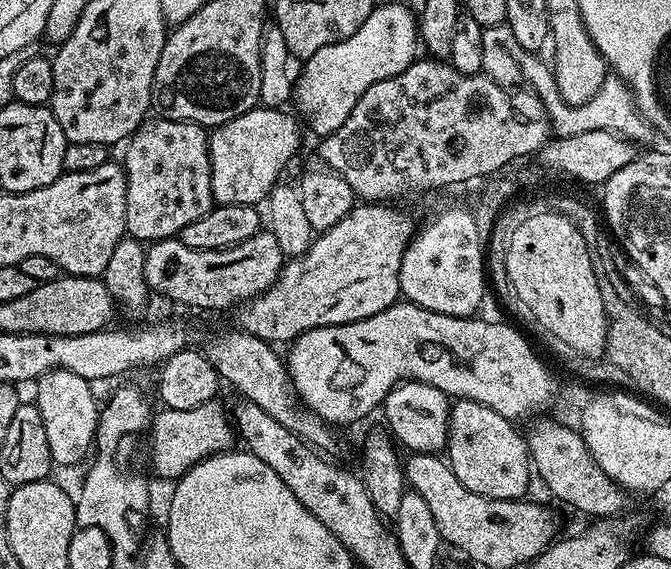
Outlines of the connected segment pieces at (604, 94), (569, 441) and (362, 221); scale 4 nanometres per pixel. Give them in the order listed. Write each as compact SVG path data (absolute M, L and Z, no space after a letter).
M498 24L484 29L481 71L504 87L518 88L524 85L534 90L543 102L544 111L548 113L551 129L559 137L573 136L576 133L584 133L586 130L606 129L619 131L624 139L637 145L651 140L654 130L651 124L638 112L631 88L620 76L612 72L608 73L604 77L598 94L590 102L583 103L582 106L570 107L558 93L551 67L545 61L543 63L540 58L537 53L523 50L507 24Z
M548 418L544 419L537 428L527 429L528 455L531 459L535 475L541 478L547 490L562 503L597 519L619 515L625 508L627 493L616 484L589 454L584 440L577 429L562 426Z
M360 202L355 208L350 210L350 214L346 214L346 218L342 218L342 222L338 222L338 226L332 226L330 230L319 233L313 239L309 249L300 257L289 259L284 267L280 270L280 276L274 281L260 296L251 301L247 306L241 307L235 313L236 320L241 329L245 332L267 340L269 342L277 342L276 340L285 340L291 342L300 336L306 330L314 330L322 326L338 326L339 324L349 324L350 322L358 322L362 318L370 318L374 314L378 314L382 310L386 310L390 305L397 303L401 299L400 291L400 267L402 266L402 258L404 252L414 235L414 227L412 228L412 220L404 212L399 212L396 206L389 206L384 202Z

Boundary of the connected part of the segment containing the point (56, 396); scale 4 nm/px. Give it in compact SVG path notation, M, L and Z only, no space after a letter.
M55 368L35 381L34 388L34 403L46 426L46 439L50 442L53 465L60 467L61 464L64 468L72 468L80 463L83 465L89 459L88 451L93 451L96 427L100 425L101 405L96 404L96 396L92 393L93 385L70 370Z

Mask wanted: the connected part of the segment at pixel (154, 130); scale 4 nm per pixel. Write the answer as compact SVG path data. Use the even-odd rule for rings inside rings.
M149 119L127 141L122 167L126 174L127 235L141 242L179 237L182 226L190 226L212 207L209 133L187 120Z

